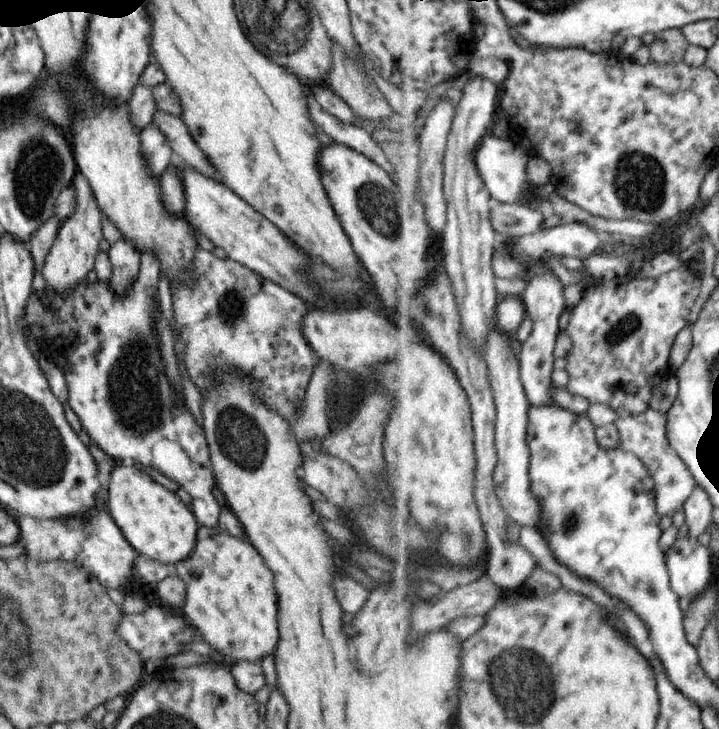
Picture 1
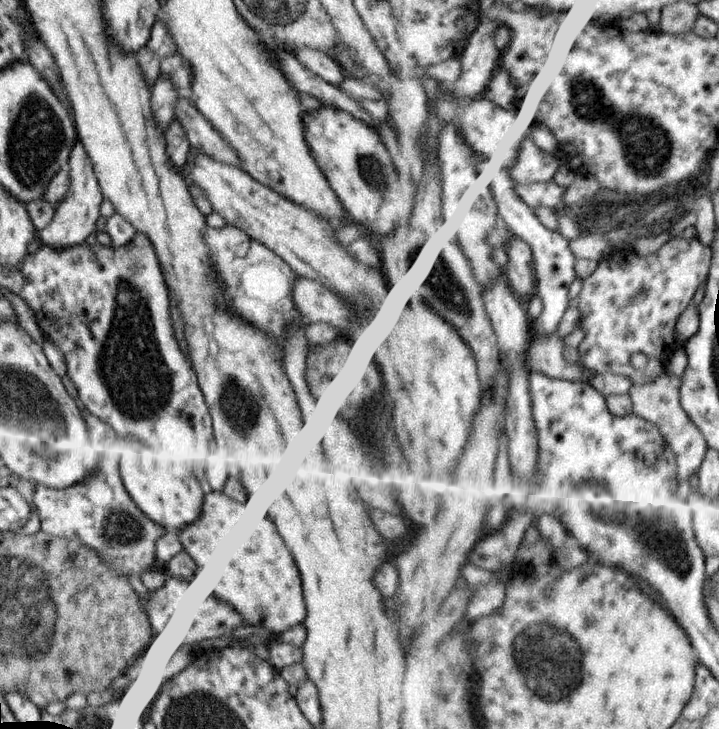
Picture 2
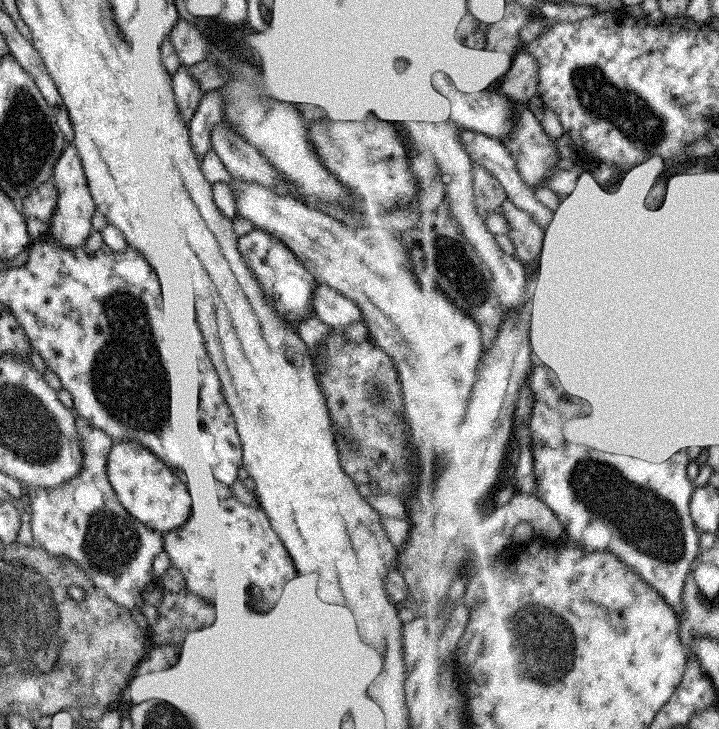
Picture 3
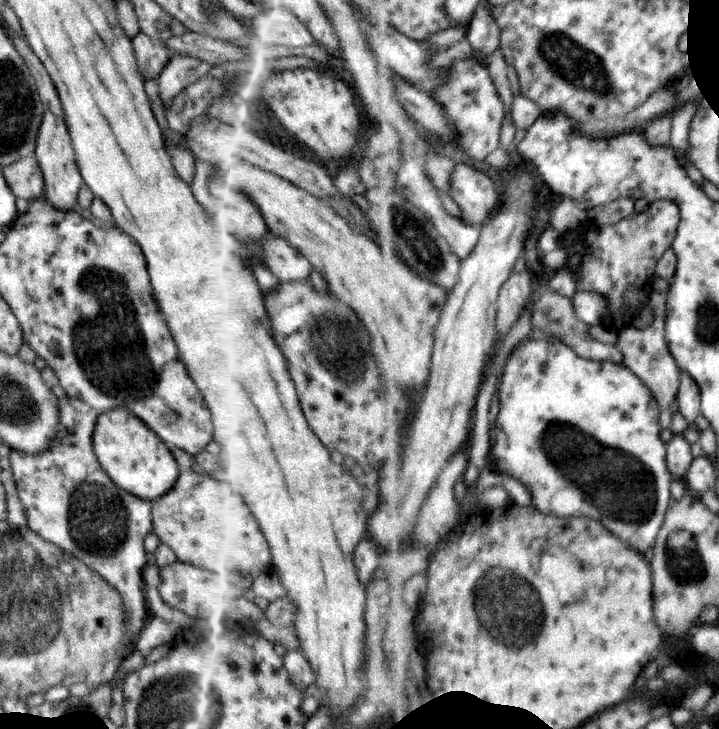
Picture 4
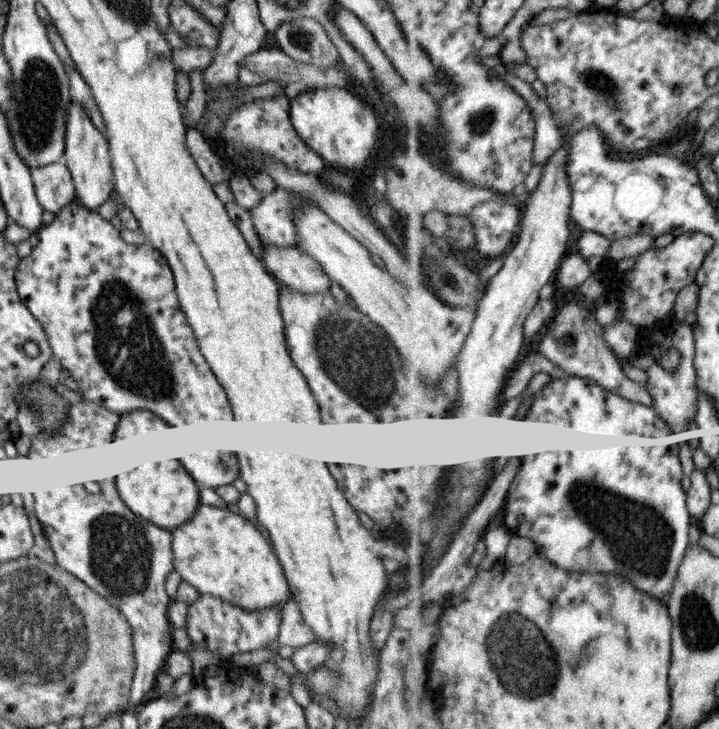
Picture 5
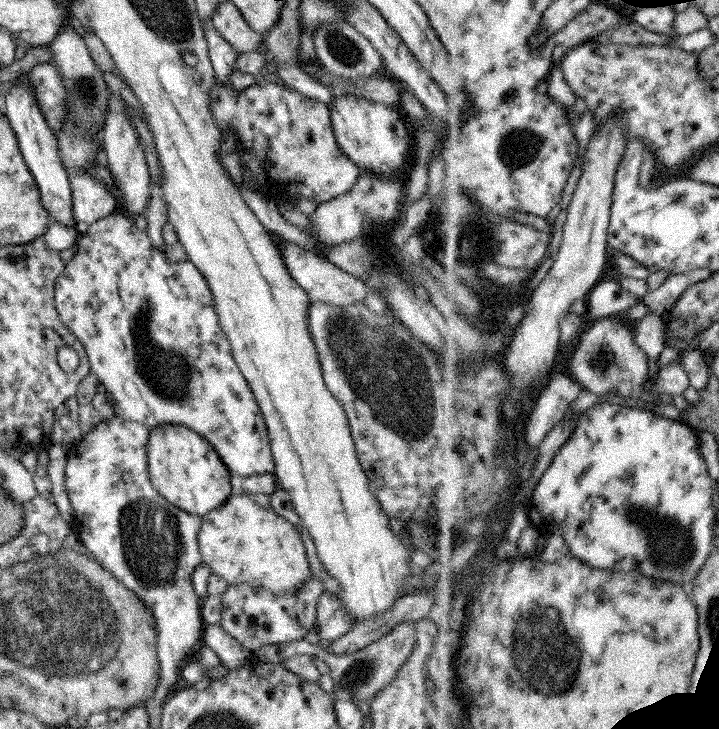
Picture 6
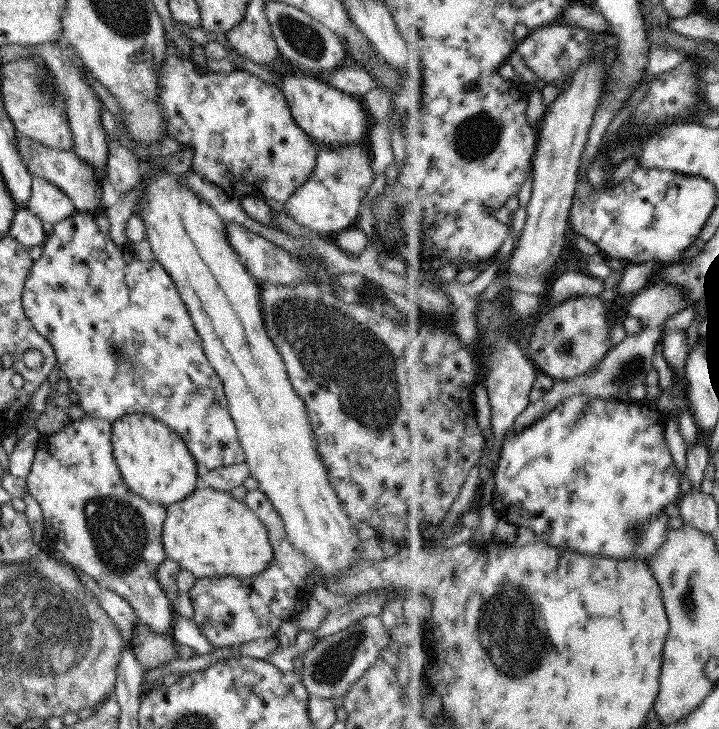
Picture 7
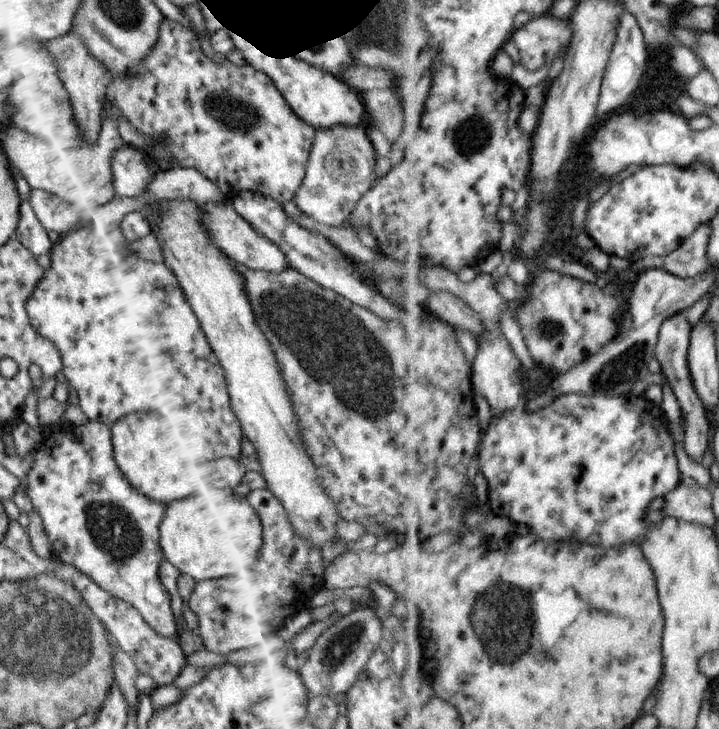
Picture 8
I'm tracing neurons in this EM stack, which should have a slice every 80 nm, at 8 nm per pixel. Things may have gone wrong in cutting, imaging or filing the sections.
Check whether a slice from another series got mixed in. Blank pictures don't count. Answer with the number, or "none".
none

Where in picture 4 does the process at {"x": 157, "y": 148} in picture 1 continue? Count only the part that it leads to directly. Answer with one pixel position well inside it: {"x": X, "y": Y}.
{"x": 151, "y": 55}

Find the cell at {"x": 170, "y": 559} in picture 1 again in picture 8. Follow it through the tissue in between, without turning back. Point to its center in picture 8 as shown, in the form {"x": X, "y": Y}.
{"x": 157, "y": 461}

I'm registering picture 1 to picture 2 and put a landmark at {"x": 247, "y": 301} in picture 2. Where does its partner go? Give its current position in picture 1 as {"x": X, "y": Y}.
{"x": 250, "y": 332}

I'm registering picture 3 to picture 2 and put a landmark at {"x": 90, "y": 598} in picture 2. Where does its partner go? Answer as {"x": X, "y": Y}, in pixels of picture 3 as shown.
{"x": 82, "y": 609}

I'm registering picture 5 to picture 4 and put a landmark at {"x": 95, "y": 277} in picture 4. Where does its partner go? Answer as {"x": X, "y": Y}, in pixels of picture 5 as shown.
{"x": 121, "y": 288}

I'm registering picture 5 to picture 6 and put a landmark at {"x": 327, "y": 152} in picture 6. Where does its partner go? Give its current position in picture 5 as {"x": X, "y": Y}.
{"x": 287, "y": 136}

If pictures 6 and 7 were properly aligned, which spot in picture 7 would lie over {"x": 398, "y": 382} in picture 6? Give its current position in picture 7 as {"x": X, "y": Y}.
{"x": 363, "y": 373}

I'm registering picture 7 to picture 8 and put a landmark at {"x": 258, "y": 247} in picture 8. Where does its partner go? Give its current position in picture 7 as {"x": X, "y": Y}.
{"x": 260, "y": 252}

